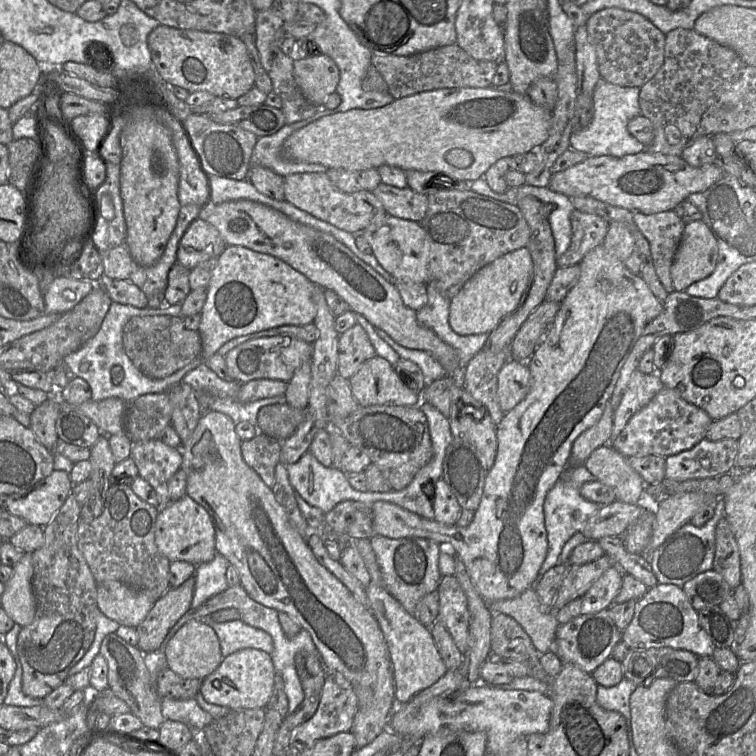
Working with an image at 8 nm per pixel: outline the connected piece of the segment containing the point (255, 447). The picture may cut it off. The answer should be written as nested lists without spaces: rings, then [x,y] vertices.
[[[260,432],[254,438],[243,441],[241,444],[244,461],[271,489],[275,484],[276,466],[281,462],[281,450],[282,442]]]

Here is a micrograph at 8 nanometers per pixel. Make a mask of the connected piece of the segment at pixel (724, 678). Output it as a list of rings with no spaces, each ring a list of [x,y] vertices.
[[[699,657],[694,683],[707,695],[721,695],[734,682],[735,673],[722,669],[712,657]]]

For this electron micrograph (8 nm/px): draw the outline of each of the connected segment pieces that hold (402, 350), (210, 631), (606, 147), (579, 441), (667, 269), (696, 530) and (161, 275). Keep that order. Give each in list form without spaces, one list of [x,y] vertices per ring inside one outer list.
[[[377,328],[379,336],[385,340],[398,354],[401,359],[406,359],[417,364],[424,375],[425,385],[430,385],[433,381],[446,377],[448,373],[444,367],[431,354],[426,351],[409,349],[397,343],[389,334]]]
[[[191,620],[163,648],[167,666],[187,679],[204,680],[223,656],[215,630],[205,620]]]
[[[601,77],[593,92],[593,117],[584,128],[576,129],[570,136],[570,149],[590,156],[611,155],[623,157],[646,150],[646,146],[630,134],[628,122],[641,114],[639,104],[640,88],[621,87],[606,82]]]
[[[609,399],[599,421],[580,434],[573,443],[567,467],[582,465],[595,449],[609,443],[614,412]]]
[[[673,210],[655,214],[634,213],[634,221],[649,242],[654,267],[663,287],[668,294],[676,291],[671,266],[686,224]]]
[[[715,499],[715,513],[707,523],[701,527],[685,523],[648,557],[652,571],[659,583],[682,587],[696,575],[713,569],[716,526],[724,516],[723,499]]]
[[[194,204],[181,206],[176,227],[166,245],[166,248],[159,260],[151,266],[141,266],[136,263],[131,255],[129,246],[126,242],[106,251],[100,251],[104,274],[103,281],[106,279],[123,279],[134,283],[147,298],[156,294],[164,294],[168,284],[168,273],[172,266],[177,262],[177,249],[179,242],[189,227],[189,225],[199,218],[201,207]]]

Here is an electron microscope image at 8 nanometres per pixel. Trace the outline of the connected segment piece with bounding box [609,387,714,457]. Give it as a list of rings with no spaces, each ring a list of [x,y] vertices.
[[[664,387],[630,418],[622,432],[609,445],[625,457],[667,457],[691,449],[706,438],[707,430],[713,421],[705,410],[686,401],[676,391]]]

